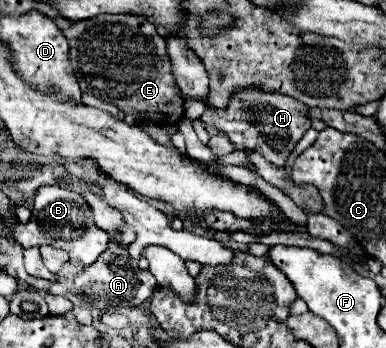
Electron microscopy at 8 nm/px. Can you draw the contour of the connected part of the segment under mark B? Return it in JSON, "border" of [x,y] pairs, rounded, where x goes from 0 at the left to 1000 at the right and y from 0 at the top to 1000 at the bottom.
{"border":[[[109,534],[109,540],[98,540],[93,575],[88,575],[83,626],[78,626],[73,644],[52,644],[47,649],[41,695],[57,713],[83,713],[83,707],[104,713],[114,701],[155,713],[155,718],[176,724],[176,736],[181,736],[176,753],[187,764],[197,764],[197,770],[238,764],[244,747],[285,701],[280,672],[269,661],[259,661],[238,638],[238,603],[233,603],[228,580],[202,552],[187,552],[187,546],[171,546],[171,540],[150,540],[150,534]]]}

